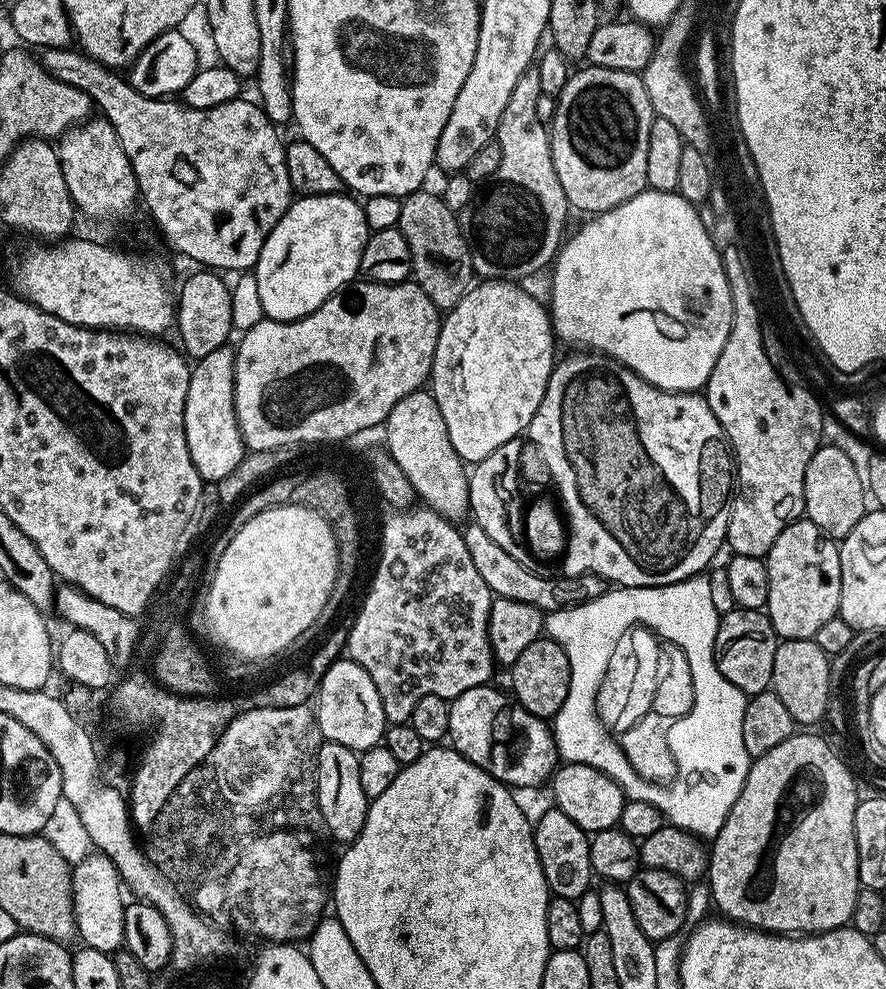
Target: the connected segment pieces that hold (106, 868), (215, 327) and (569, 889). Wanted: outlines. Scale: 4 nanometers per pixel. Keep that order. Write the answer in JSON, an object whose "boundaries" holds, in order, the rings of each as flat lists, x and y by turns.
{"boundaries":[[[93,851,92,856,72,864,72,905,76,930,83,947,102,950,109,954,124,948,125,889,114,862,101,852]],[[196,270,193,276,184,280,184,285,179,285,178,299,176,302,175,329,180,330,180,344,185,357,193,361,206,358,213,350,225,347,229,343,228,335,234,332,231,320,232,289,229,281,216,270]],[[552,806,549,812,544,812,534,824,532,837,534,838,534,846,538,850,538,862,542,862,542,874,548,883,548,891,552,896,561,896,567,900,577,901,580,896,593,887,594,873,590,866,590,846,588,845,590,836,584,832,574,822,570,822,570,818,566,818,566,814,562,814,560,809]]]}

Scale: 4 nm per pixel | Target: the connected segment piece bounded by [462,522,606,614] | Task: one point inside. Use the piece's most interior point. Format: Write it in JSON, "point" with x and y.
{"point":[506,577]}

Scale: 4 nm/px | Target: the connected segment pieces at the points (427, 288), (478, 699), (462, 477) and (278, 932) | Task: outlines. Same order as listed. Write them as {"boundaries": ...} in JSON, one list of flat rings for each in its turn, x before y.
{"boundaries":[[[421,190,403,197,398,227,406,238,406,246,410,246,415,283,420,285,436,308,447,310,468,293,474,273,468,247,460,233,457,213,447,209,446,202,436,192,428,191]],[[492,687,466,690,466,694,451,700,447,735,451,747,513,790,547,785,558,768,551,727,528,713,507,691,499,692]],[[421,390,406,394,406,398,402,398,390,410,387,428,387,452,402,468,417,497,440,516,453,522,463,521,463,516,468,512,468,472,465,461,450,446,446,424,442,422,438,402,432,397,431,391]],[[261,706,252,708,249,712,241,712,240,715,235,716,233,720,225,726,224,731,216,737,216,745,210,750,210,754,206,754,206,758,194,770,190,770,190,774,186,774,186,778,182,778,182,782,174,790,174,794,170,794,170,798,166,802,166,806,162,806,162,810,158,814,158,818,152,823,150,835,152,835,152,845,147,845,146,851,148,856,158,865,164,872,164,875,184,893,189,904,196,909,197,912,203,914,205,917,211,918,217,925,228,926,224,924,233,924,240,932,245,932,248,936,261,936,261,941,264,942,304,942,308,937,314,934,314,930,318,926,318,922,325,915,326,909,330,904,330,864,328,868,328,852,324,849,324,840,329,839,328,830,324,827,324,819,320,813,318,806,318,794,316,793,316,755,320,749,322,737,320,734,320,727,316,721,315,711,309,710,307,707,301,706,298,708,270,708]]]}

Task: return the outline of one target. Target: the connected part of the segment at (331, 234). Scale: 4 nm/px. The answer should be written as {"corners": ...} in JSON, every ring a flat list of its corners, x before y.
{"corners":[[335,192,325,196,300,196,288,205,286,214,270,230,266,242,262,246,262,254,258,254,258,262,254,269,258,282,259,301,265,317,270,320,297,320,322,306,326,298,330,298,340,288,345,288,357,279,362,262,362,250,366,246,370,231,364,205,351,195]]}

